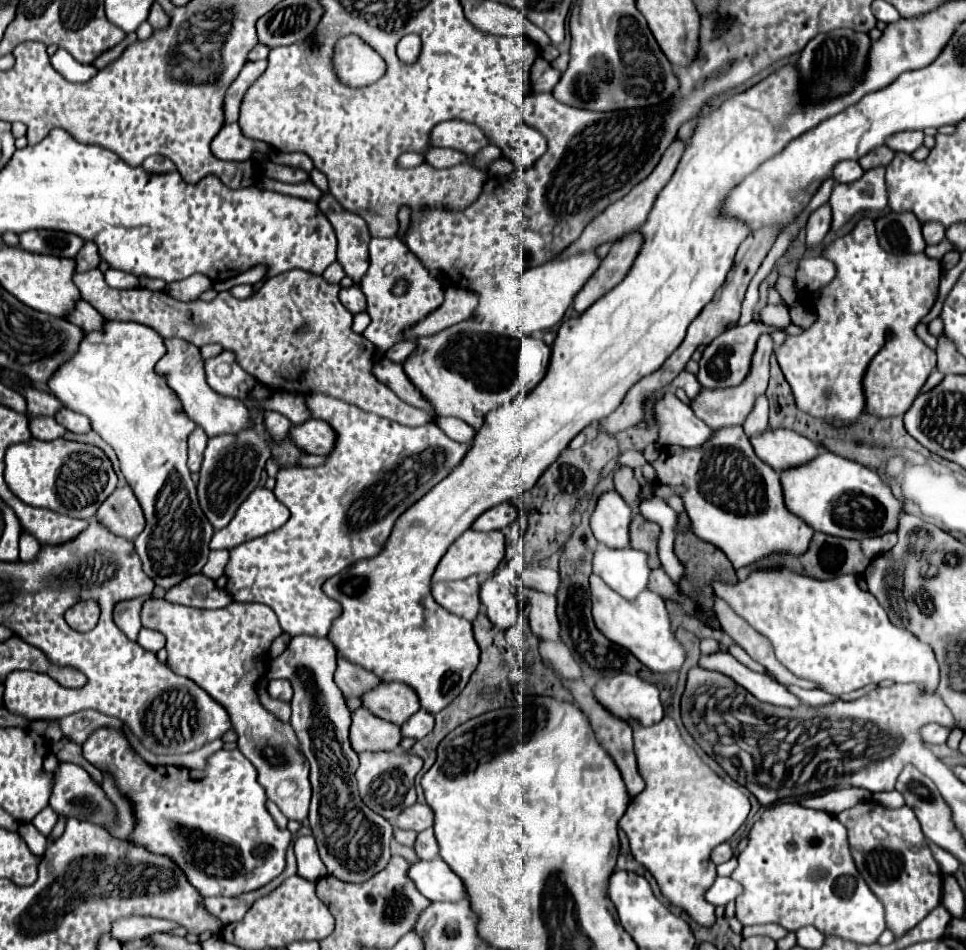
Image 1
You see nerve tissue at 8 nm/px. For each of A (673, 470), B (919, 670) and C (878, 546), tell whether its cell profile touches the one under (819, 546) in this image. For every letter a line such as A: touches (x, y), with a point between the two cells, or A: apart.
A: touches (797, 556)
B: touches (817, 578)
C: touches (862, 553)

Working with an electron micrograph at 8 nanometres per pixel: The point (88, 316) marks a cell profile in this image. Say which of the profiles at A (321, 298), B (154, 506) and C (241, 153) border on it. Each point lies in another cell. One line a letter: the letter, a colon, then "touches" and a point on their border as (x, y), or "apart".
A: touches (95, 308)
B: touches (98, 330)
C: apart

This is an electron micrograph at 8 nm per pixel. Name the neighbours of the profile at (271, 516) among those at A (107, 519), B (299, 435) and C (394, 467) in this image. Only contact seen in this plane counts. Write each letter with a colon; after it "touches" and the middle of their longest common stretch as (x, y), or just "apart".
A: apart
B: apart
C: touches (273, 530)

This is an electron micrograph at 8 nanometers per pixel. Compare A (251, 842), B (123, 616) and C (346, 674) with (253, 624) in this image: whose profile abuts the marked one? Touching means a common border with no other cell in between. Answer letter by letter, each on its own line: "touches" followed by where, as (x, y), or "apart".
A: touches (256, 772)
B: touches (140, 611)
C: apart

